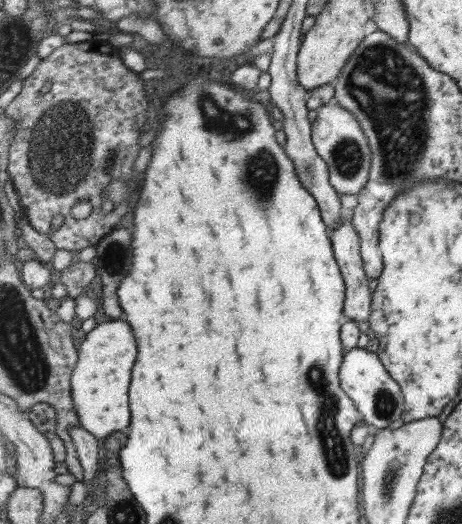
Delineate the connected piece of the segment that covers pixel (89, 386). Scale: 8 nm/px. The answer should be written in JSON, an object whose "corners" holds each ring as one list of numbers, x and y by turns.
{"corners":[[117,319,100,323,79,342,79,360,72,377,73,398,82,426,99,440,103,446,104,439,114,432,127,432,131,424,131,404,128,404,132,368,138,358,138,342,128,321]]}

